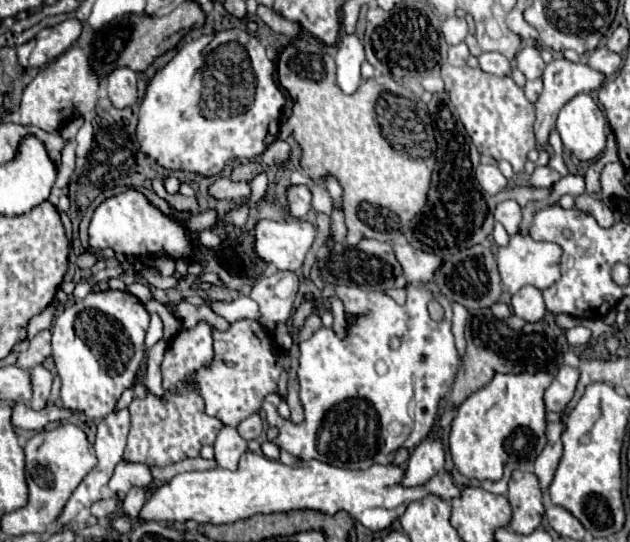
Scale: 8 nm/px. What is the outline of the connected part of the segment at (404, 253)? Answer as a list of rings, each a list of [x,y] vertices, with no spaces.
[[[394,245],[394,253],[404,269],[406,281],[410,281],[414,285],[432,281],[432,277],[436,275],[436,269],[440,269],[440,261],[444,261],[438,255],[424,253],[410,245]]]

